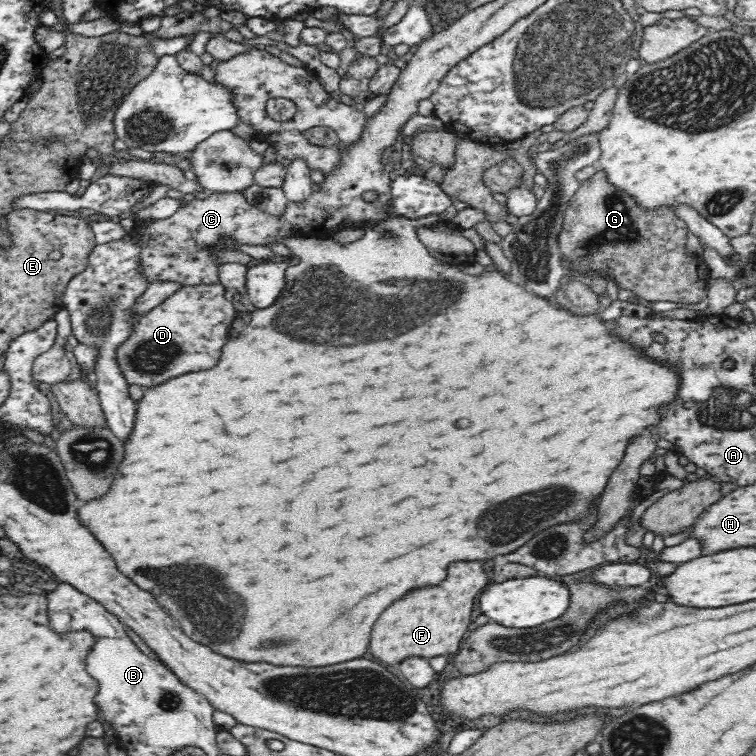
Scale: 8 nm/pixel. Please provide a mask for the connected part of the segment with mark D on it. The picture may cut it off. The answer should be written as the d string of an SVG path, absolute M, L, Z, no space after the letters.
M222 283L183 286L140 317L132 335L116 353L128 385L135 384L146 390L174 376L216 366L220 350L230 338L228 330L237 318L232 301L224 297L224 292Z

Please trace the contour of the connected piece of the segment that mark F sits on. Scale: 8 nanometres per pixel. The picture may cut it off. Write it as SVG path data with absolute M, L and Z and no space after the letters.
M452 562L444 582L436 586L424 586L408 592L400 602L394 602L378 618L372 630L370 654L381 664L396 667L410 656L432 658L453 656L460 650L460 642L468 632L472 620L472 608L476 596L488 584L482 562Z

